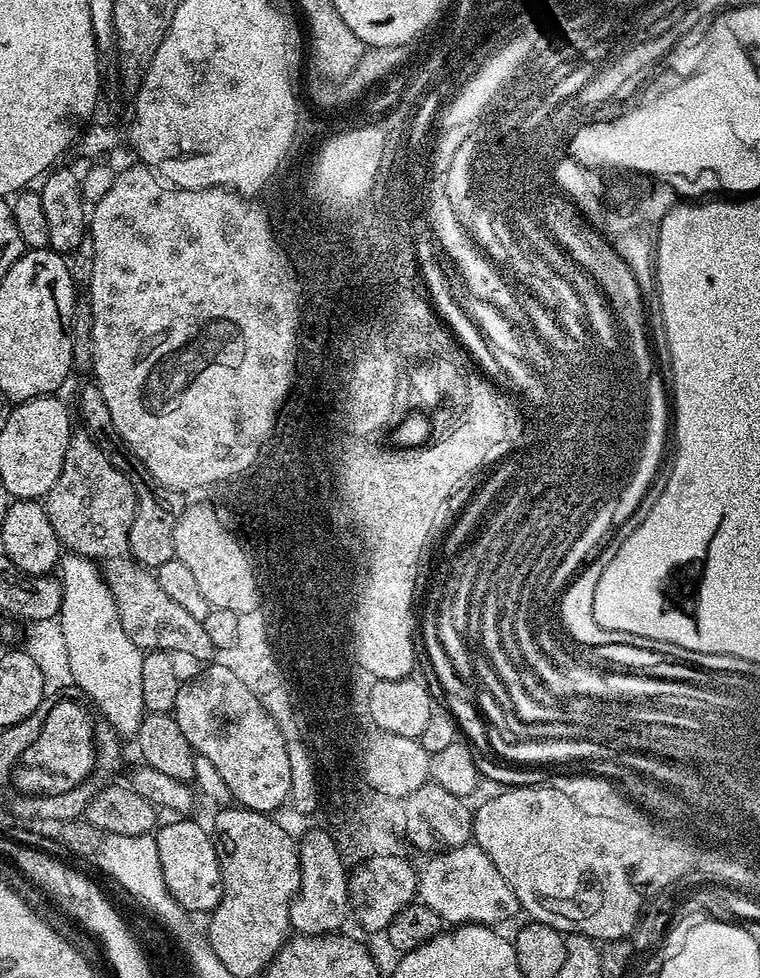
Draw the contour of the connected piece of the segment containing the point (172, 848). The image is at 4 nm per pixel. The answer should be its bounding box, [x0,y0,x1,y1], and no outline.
[155,818,224,914]

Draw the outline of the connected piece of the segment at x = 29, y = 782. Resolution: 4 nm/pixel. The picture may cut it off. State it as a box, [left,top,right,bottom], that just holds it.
[16,704,92,792]

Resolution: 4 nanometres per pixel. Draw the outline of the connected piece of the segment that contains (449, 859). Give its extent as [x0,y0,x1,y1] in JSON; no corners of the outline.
[418,842,518,926]

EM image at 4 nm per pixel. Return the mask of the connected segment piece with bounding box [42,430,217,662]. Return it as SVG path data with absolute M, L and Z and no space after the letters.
M76 430L72 433L72 441L66 450L66 462L62 462L62 474L58 474L58 482L43 497L42 503L46 514L50 518L50 526L54 526L54 534L58 534L61 545L73 556L84 556L100 565L104 573L104 580L108 584L110 594L114 598L114 606L118 606L118 622L122 622L122 630L130 634L130 642L141 650L155 650L157 652L182 651L192 656L193 661L208 662L216 653L214 642L204 629L204 621L194 618L187 610L182 610L174 598L162 590L156 580L155 571L149 570L135 560L128 545L128 535L132 519L136 513L138 492L132 489L128 476L120 468L112 465L112 460L95 444L93 437L87 431Z

